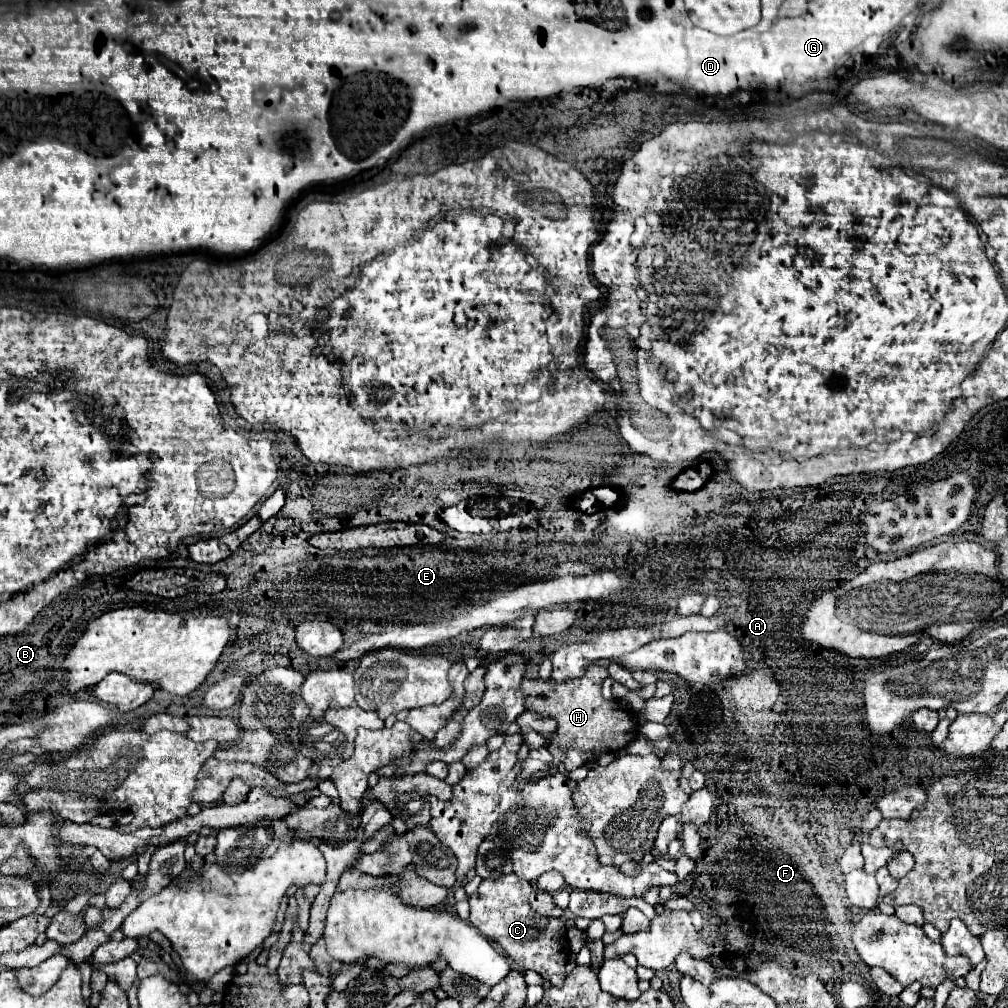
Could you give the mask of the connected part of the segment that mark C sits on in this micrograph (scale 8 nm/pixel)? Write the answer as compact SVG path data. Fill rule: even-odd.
M501 874L499 878L485 878L477 892L469 896L471 916L469 922L481 930L489 940L497 942L509 958L523 970L533 970L553 986L561 986L565 980L565 966L569 958L569 946L565 938L565 918L547 918L531 910L529 894L531 882L515 878L515 874Z

